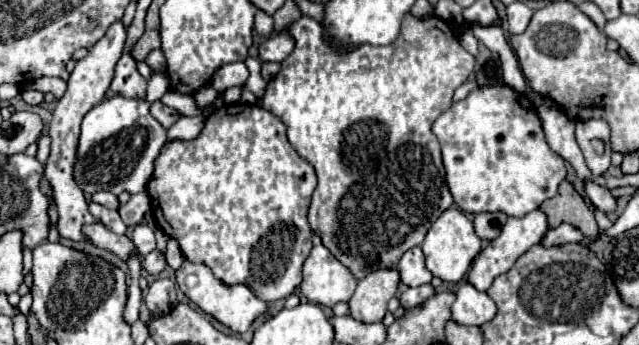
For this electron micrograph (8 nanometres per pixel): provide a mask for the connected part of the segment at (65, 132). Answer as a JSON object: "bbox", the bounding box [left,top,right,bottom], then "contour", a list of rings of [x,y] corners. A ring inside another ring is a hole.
{"bbox":[45,22,125,242],"contour":[[[115,22],[107,30],[107,34],[89,50],[89,54],[77,62],[77,66],[71,72],[71,78],[67,82],[65,96],[59,98],[53,108],[53,120],[49,124],[51,154],[45,164],[45,180],[51,186],[51,198],[57,206],[57,212],[59,212],[57,230],[63,238],[69,238],[73,242],[87,242],[87,236],[83,234],[83,226],[91,224],[91,222],[99,222],[87,210],[85,194],[83,194],[83,190],[79,190],[79,186],[75,186],[75,178],[73,178],[73,166],[75,166],[77,144],[79,144],[79,124],[81,124],[83,116],[103,100],[103,96],[111,84],[115,64],[121,56],[123,44],[125,44],[125,28],[121,22]]]}

